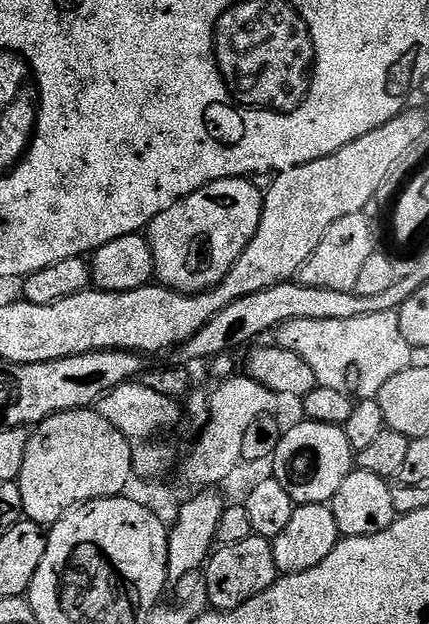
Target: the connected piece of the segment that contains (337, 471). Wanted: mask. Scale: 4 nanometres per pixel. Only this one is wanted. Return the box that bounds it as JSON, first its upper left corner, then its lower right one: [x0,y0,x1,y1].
[271,421,355,504]

